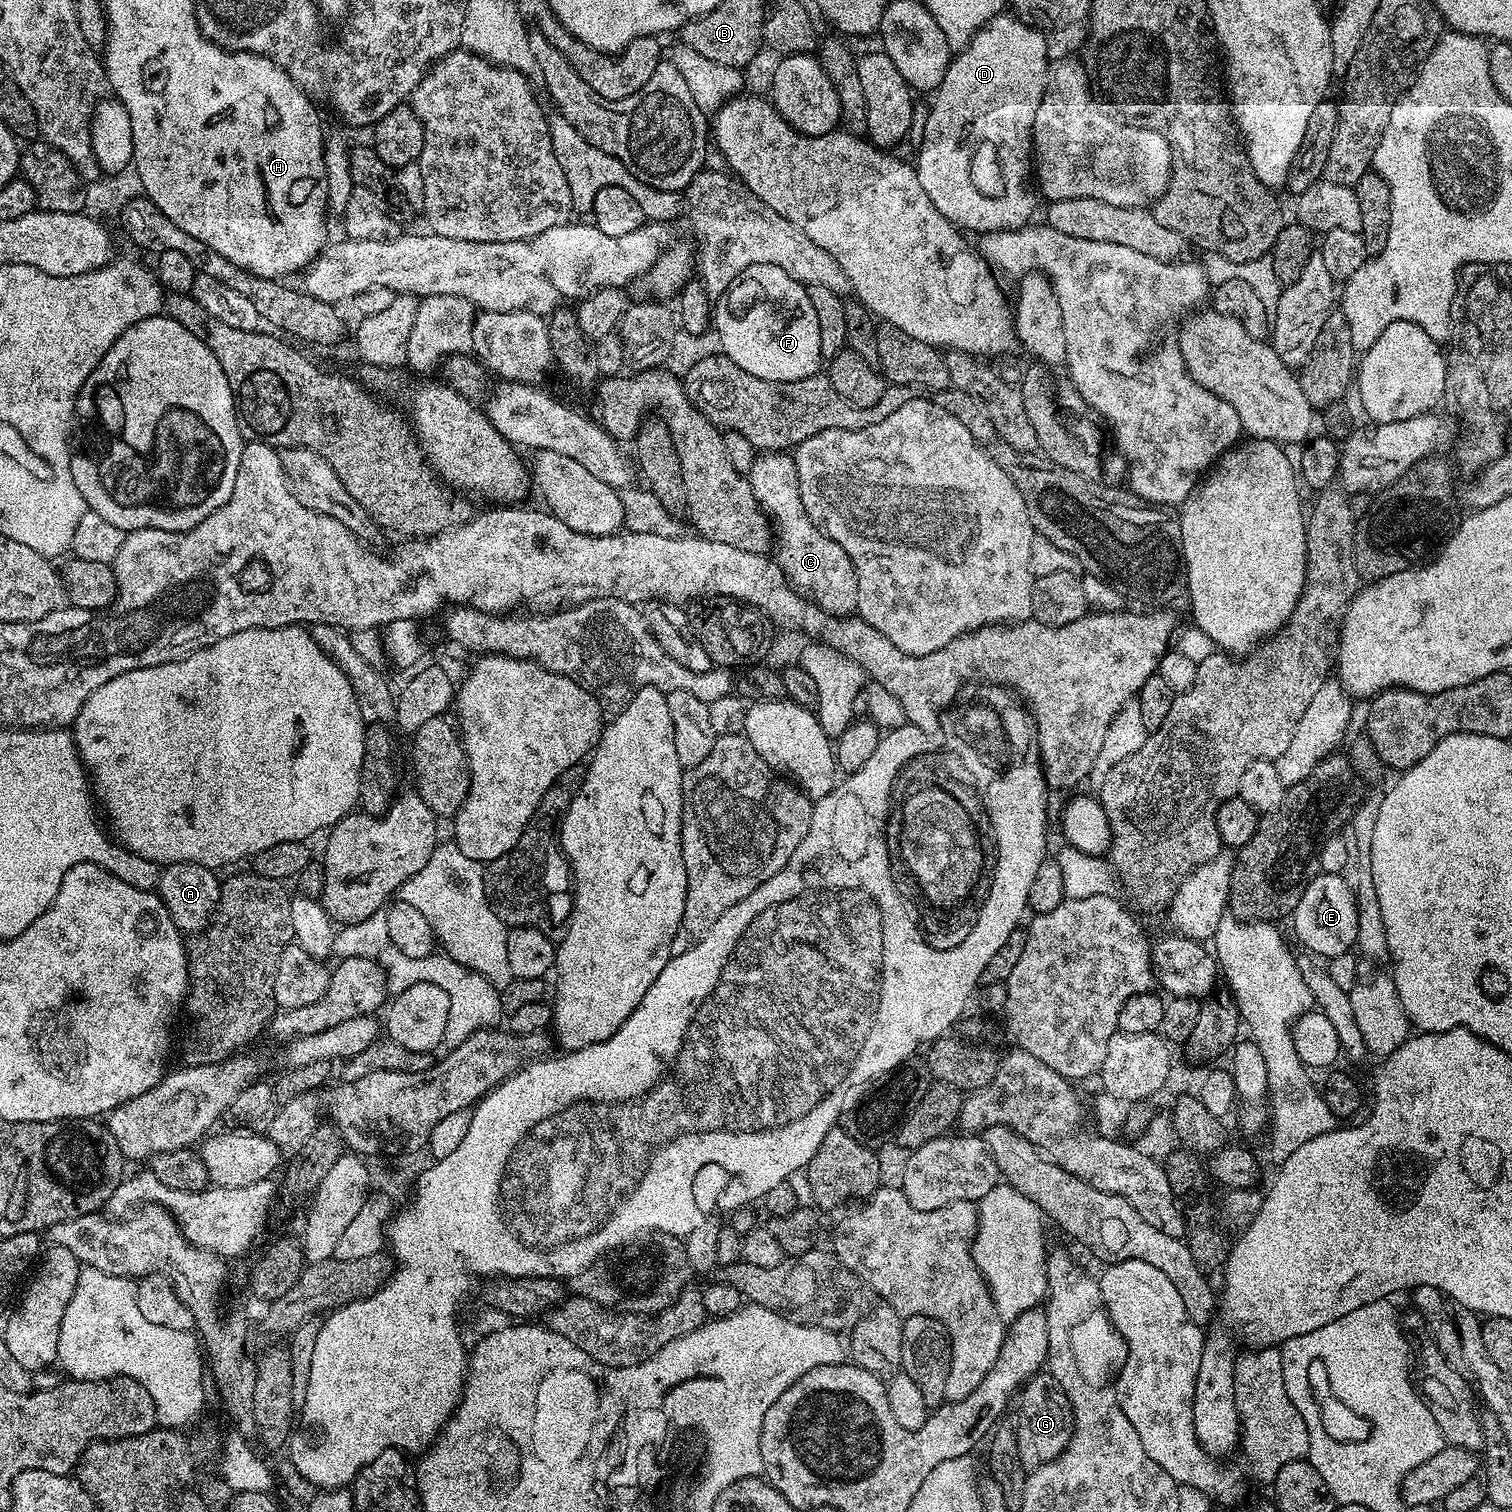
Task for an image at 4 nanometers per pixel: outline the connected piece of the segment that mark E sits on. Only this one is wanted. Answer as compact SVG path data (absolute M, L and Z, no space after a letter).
M1325 872L1315 876L1306 886L1298 906L1292 911L1290 923L1296 931L1296 936L1309 948L1316 958L1331 958L1351 953L1356 948L1358 934L1358 910L1356 909L1356 894L1351 883L1344 881L1343 875L1335 872Z

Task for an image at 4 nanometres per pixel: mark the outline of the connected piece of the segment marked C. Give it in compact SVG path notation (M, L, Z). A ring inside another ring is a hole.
M768 450L757 456L760 457L753 462L752 469L747 469L746 475L756 500L778 529L778 543L774 548L776 563L786 574L792 587L801 594L807 594L822 611L834 616L855 613L858 594L856 571L846 550L842 550L838 542L824 535L808 519L798 490L795 459L780 450Z

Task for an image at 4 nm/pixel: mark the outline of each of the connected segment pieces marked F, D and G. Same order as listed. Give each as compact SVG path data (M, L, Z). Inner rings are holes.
M759 264L742 270L742 274L738 274L738 278L734 278L734 282L728 287L726 299L715 301L714 332L715 328L716 336L720 339L719 351L728 356L734 366L746 370L746 374L754 374L754 378L766 378L766 382L794 382L810 378L821 371L818 318L814 315L808 289L790 278L786 270L778 270L778 266Z
M1001 14L994 17L985 28L981 28L965 49L961 49L954 57L947 68L946 74L939 87L936 89L933 98L932 108L926 118L918 162L914 167L919 176L919 181L935 208L948 221L955 224L962 230L976 232L975 234L987 234L990 232L1009 232L1015 228L1025 227L1033 219L1032 211L1036 208L1038 192L1034 187L1034 153L1032 150L1032 127L1034 126L1034 114L1038 110L1038 102L1042 102L1042 94L1046 86L1046 74L1049 66L1048 51L1044 36L1037 28L1031 28L1015 14Z
M1044 1370L1037 1372L1021 1387L1015 1408L1014 1427L1018 1438L1018 1454L1025 1470L1040 1468L1064 1453L1072 1437L1072 1407L1066 1394L1060 1389L1060 1383L1052 1375Z

